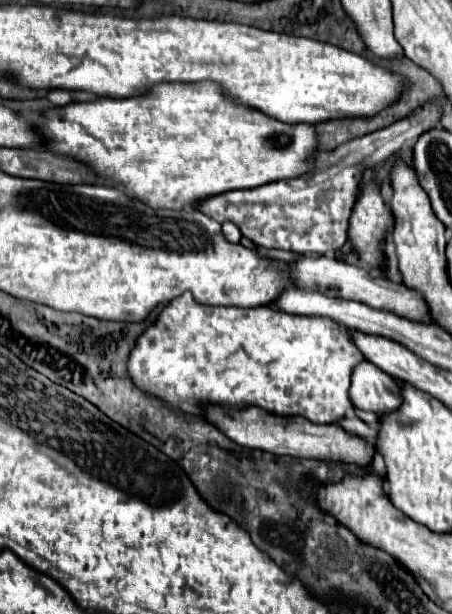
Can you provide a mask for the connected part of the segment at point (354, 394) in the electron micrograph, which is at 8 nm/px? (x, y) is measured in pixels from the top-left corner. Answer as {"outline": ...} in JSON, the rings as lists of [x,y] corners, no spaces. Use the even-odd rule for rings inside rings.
{"outline":[[[361,361],[351,375],[349,397],[357,409],[383,413],[401,405],[397,381],[369,361]]]}

